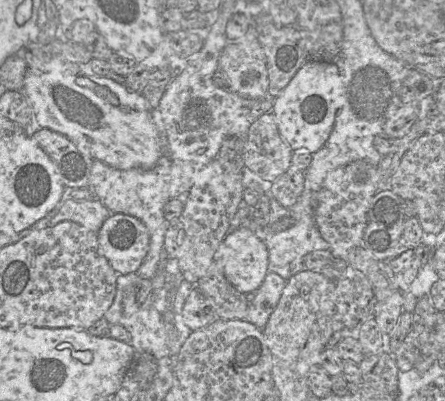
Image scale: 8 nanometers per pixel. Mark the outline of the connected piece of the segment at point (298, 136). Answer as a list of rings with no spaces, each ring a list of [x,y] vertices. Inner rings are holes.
[[[307,60],[289,84],[274,98],[272,113],[279,134],[292,152],[314,154],[328,140],[341,108],[341,75],[334,62]]]

